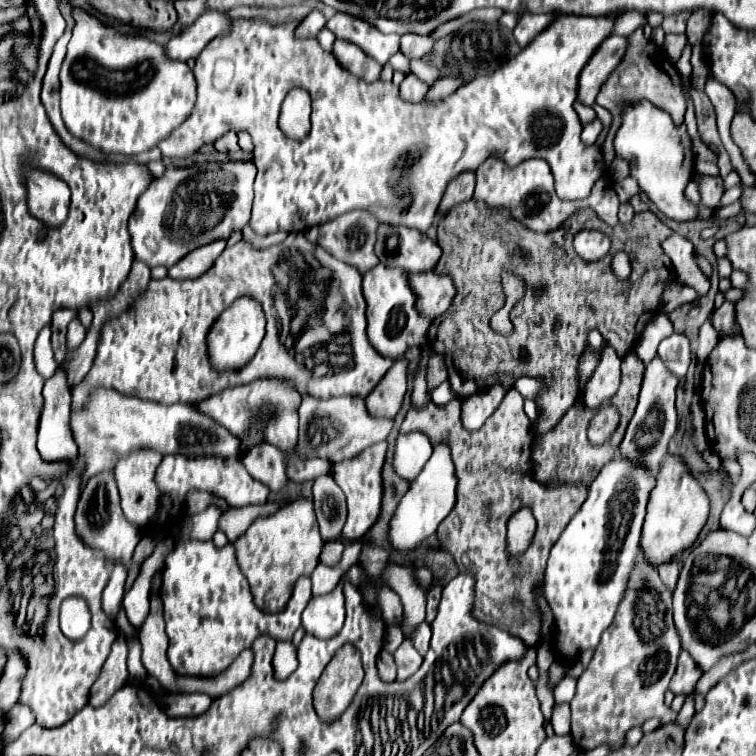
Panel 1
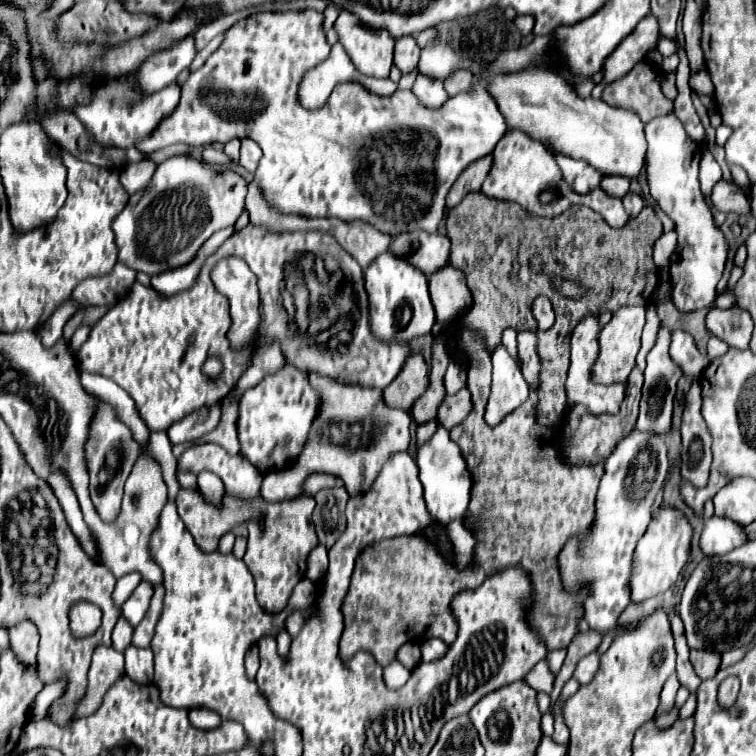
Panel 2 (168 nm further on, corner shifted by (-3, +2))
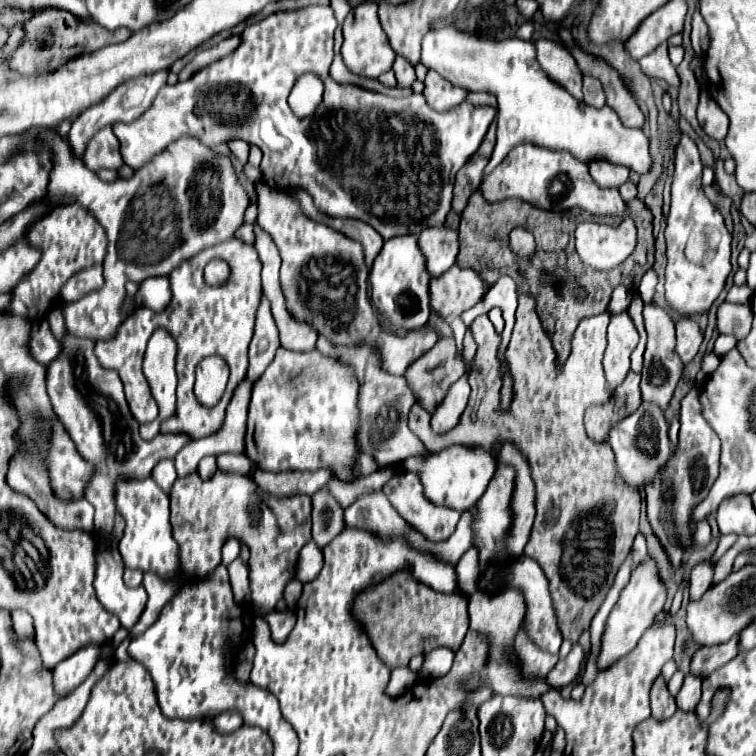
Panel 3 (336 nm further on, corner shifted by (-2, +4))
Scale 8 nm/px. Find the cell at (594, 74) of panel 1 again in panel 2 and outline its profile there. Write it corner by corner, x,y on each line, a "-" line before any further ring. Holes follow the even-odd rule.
654,15
644,17
638,23
638,27
606,59
606,63
602,67
604,81
612,83
612,81
624,77
636,63
640,63
648,55
648,51
656,49
658,39
660,39
658,19

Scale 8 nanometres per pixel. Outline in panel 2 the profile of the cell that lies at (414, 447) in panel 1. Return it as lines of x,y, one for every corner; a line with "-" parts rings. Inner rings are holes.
430,421
430,423
420,425
420,427
416,429
416,443
418,443
418,445
426,443
426,441
436,433
436,429
438,429
438,421

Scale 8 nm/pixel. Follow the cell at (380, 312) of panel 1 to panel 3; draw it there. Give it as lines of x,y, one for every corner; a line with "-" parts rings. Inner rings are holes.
401,235
383,243
381,253
375,257
371,273
371,299
373,305
385,315
397,329
413,331
427,325
431,309
429,309
429,273
425,269
423,257
419,255
417,237

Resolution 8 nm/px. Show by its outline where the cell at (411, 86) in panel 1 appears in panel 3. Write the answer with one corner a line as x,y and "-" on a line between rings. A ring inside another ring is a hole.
427,71
425,77
425,91
423,91
427,103
435,111
447,111
455,105
459,105
465,99
465,91
447,79
443,79
437,71

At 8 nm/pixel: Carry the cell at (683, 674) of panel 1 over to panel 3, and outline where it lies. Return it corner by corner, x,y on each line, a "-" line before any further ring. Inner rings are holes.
737,637
715,647
701,647
691,657
691,675
711,675
715,669
723,667
737,655

